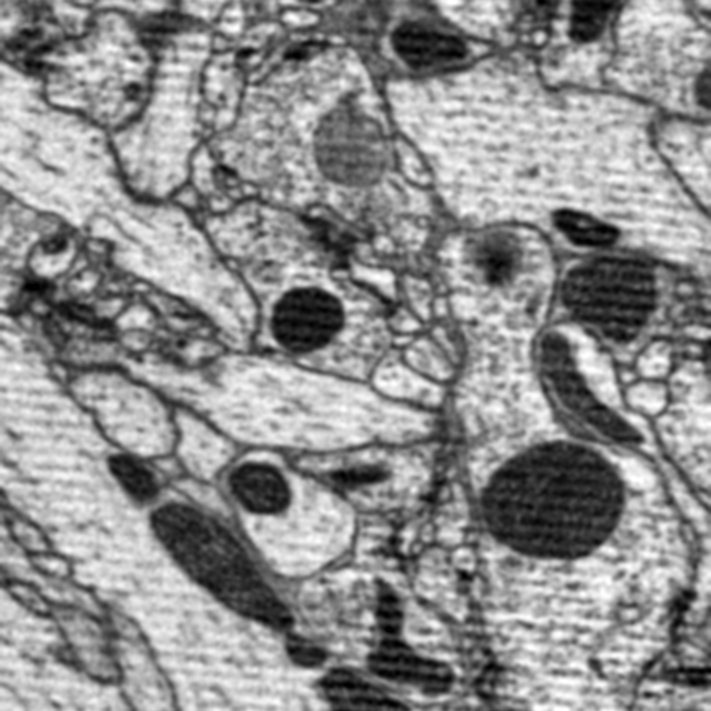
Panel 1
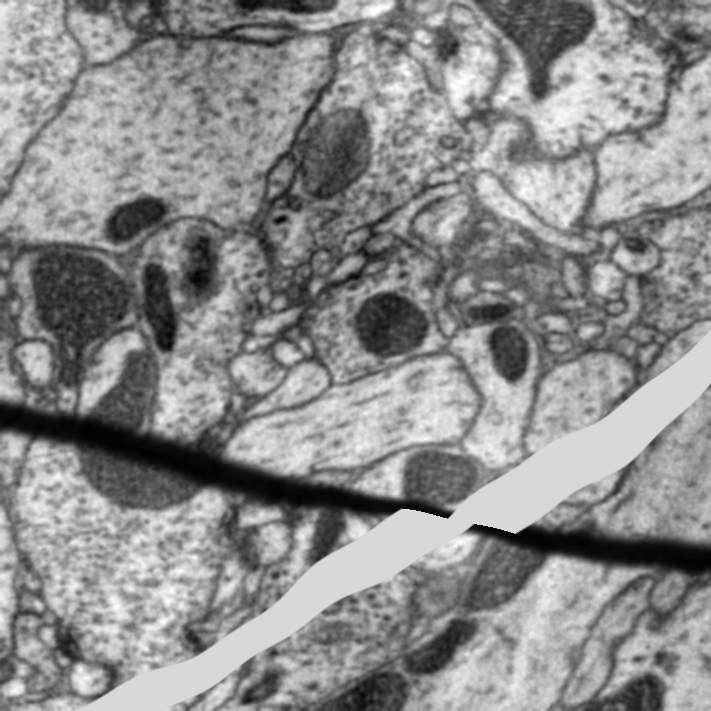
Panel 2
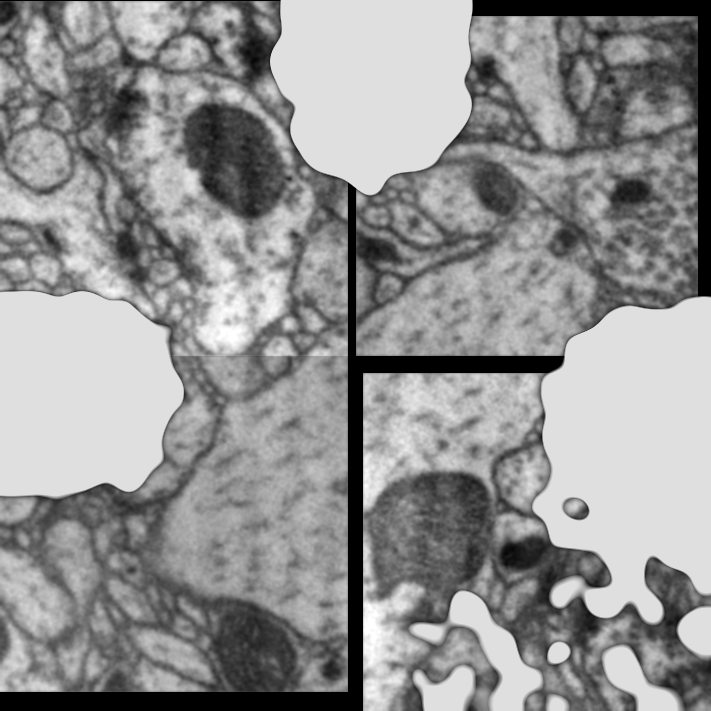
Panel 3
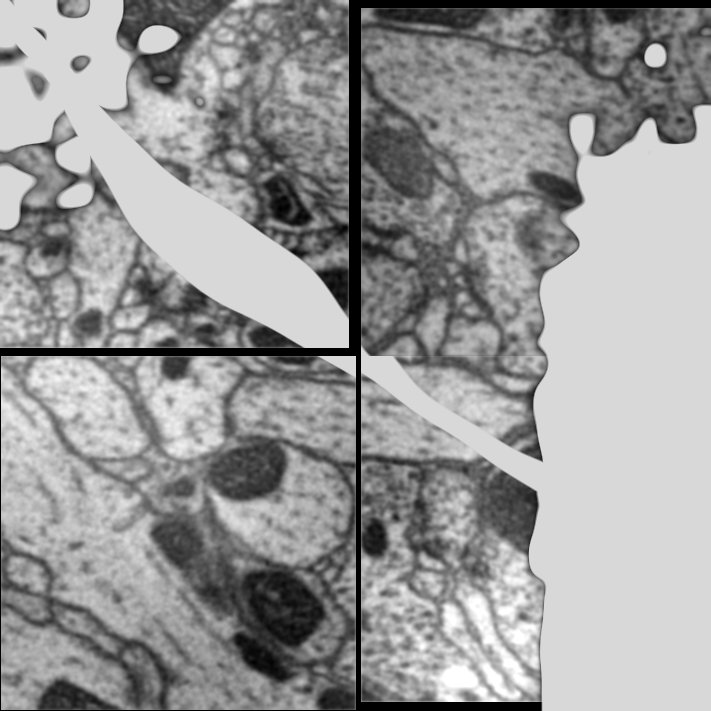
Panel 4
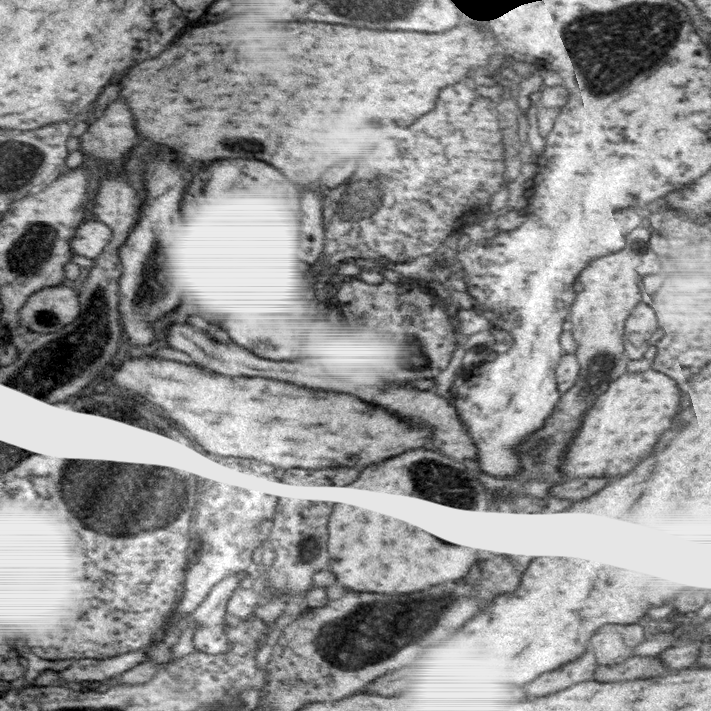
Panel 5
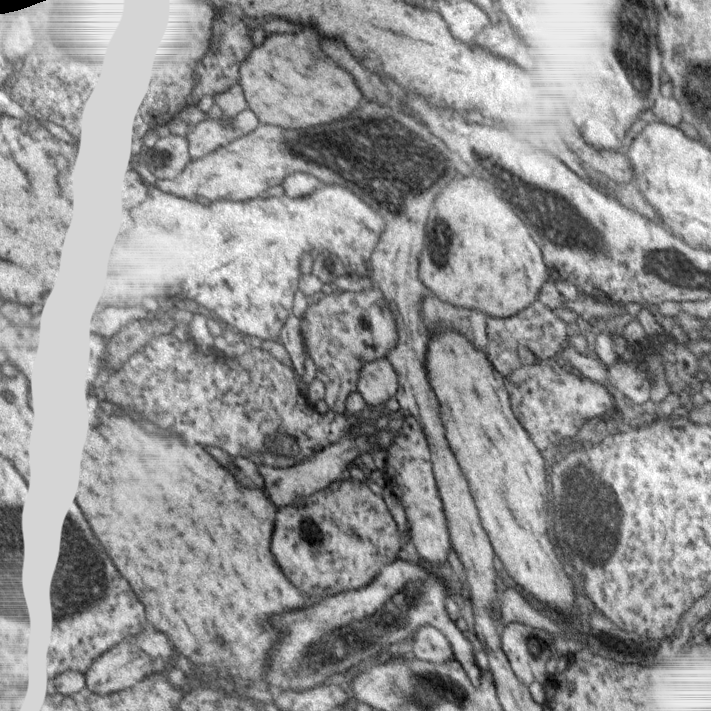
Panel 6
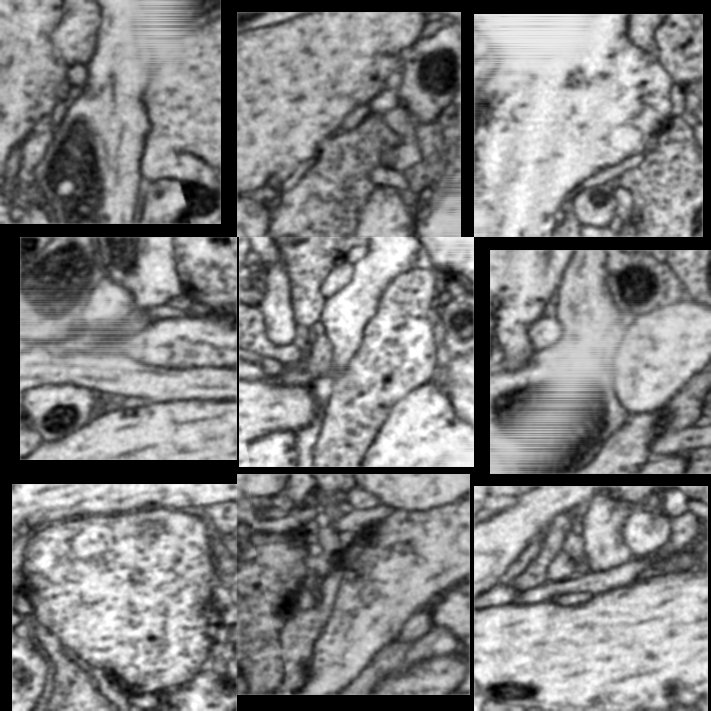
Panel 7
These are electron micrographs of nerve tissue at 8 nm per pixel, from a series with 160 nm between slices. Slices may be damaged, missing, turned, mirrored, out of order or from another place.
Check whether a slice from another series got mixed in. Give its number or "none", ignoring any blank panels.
3

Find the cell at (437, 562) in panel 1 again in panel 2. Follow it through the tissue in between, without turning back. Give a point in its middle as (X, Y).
(266, 545)

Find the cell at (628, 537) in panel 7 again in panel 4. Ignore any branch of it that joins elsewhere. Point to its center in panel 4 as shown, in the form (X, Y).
(24, 573)

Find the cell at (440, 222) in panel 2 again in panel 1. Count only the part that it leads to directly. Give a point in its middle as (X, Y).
(201, 175)

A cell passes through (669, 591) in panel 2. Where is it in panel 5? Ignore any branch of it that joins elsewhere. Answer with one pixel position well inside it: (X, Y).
(637, 667)

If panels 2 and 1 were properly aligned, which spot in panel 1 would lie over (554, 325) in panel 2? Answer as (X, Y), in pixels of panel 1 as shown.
(141, 323)

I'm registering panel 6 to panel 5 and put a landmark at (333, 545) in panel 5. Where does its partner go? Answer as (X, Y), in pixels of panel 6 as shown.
(529, 302)

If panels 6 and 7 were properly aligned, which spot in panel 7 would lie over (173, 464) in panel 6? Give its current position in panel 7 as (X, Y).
(303, 122)

